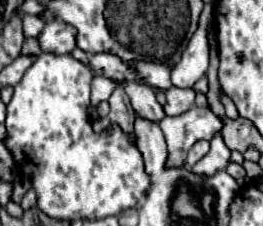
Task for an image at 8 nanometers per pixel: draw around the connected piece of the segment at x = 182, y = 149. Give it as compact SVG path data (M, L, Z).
M194 106L180 116L162 118L158 126L164 130L168 144L166 168L174 168L184 166L186 152L196 140L212 140L212 134L222 130L222 120L212 110Z

